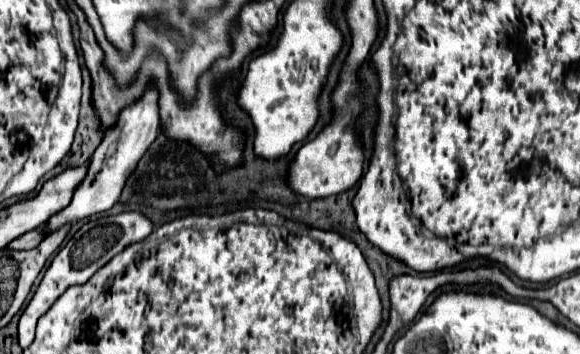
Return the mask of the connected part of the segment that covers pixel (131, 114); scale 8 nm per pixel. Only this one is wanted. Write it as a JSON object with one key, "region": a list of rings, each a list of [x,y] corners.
{"region":[[[149,82],[143,96],[135,104],[131,104],[131,108],[123,108],[119,112],[119,124],[115,124],[115,128],[109,128],[107,134],[103,136],[103,142],[97,146],[97,150],[91,158],[87,176],[73,192],[73,200],[69,202],[67,208],[59,210],[57,216],[51,216],[41,226],[41,234],[49,236],[49,234],[57,232],[59,228],[63,228],[65,224],[75,224],[93,214],[107,212],[117,202],[127,176],[131,174],[131,170],[135,168],[139,158],[147,152],[147,148],[155,140],[159,124],[161,124],[159,122],[159,90],[153,86],[153,82]]]}

